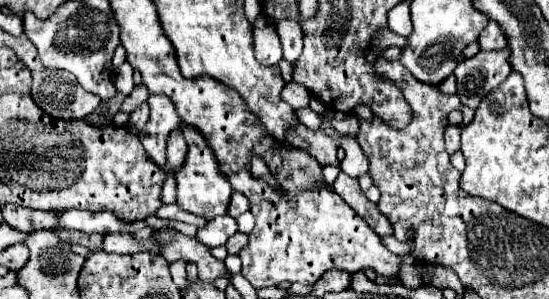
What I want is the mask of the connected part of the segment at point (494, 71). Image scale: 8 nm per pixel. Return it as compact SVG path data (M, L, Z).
M507 48L491 52L479 50L473 58L463 60L455 68L457 96L461 98L461 104L475 110L483 96L495 90L513 72L513 68L507 62L507 54Z

